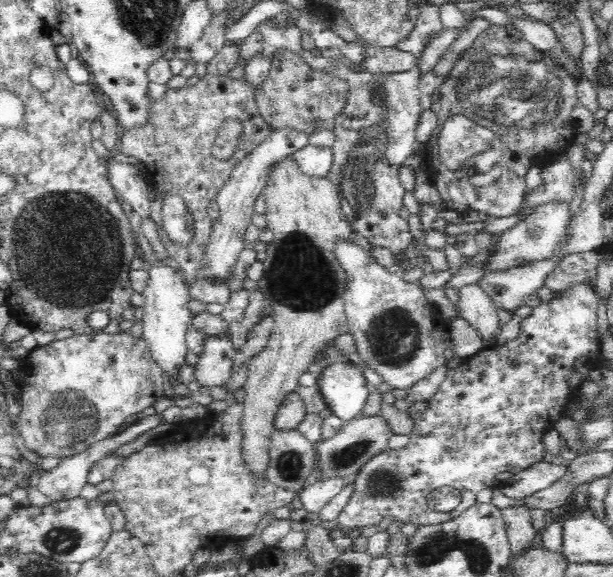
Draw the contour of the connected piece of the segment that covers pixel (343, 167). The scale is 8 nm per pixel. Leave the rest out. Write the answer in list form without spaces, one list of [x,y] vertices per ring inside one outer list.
[[[293,20],[281,32],[267,27],[266,23],[259,24],[255,30],[263,36],[267,48],[277,50],[284,47],[294,51],[310,68],[327,73],[332,71],[335,76],[346,81],[347,99],[335,119],[333,164],[327,179],[338,190],[341,208],[351,227],[361,232],[372,247],[386,249],[396,261],[404,261],[413,238],[409,222],[400,217],[406,194],[400,182],[400,168],[404,166],[406,158],[419,150],[416,134],[424,110],[420,105],[422,94],[418,89],[420,67],[396,74],[373,73],[368,70],[355,72],[346,67],[342,58],[340,61],[332,59],[331,53],[313,56],[308,49],[305,50],[301,46],[302,30],[294,26]]]

